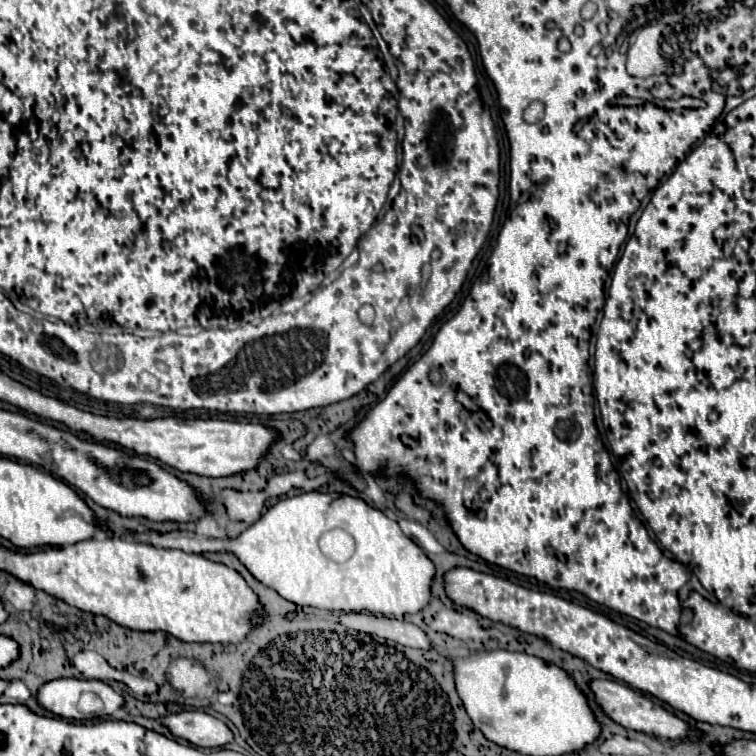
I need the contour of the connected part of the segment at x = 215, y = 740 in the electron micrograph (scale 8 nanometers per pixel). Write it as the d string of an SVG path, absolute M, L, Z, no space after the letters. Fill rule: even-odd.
M181 712L161 720L175 736L189 740L201 748L221 748L233 742L233 732L229 726L205 712Z

